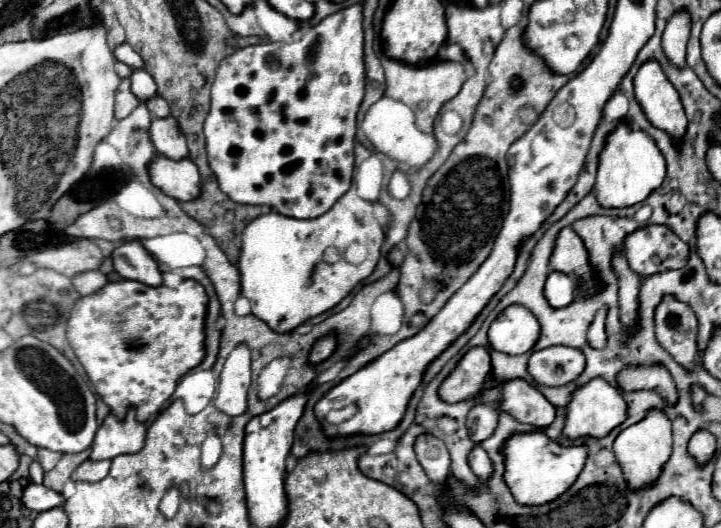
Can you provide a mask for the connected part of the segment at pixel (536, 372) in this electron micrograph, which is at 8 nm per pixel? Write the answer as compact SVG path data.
M551 346L533 352L529 358L529 372L537 384L565 386L581 376L585 370L585 356L577 348Z

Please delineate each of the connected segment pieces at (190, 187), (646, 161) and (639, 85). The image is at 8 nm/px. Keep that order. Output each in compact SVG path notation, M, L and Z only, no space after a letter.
M157 156L151 162L151 182L179 202L197 200L203 190L199 168L189 158L175 162L165 156Z
M619 124L615 132L607 136L607 144L599 156L599 170L595 182L595 196L603 208L625 208L637 202L643 202L653 190L657 190L665 180L665 158L659 152L657 144L641 130L633 130L627 124Z
M655 60L639 68L635 76L635 98L649 122L667 132L673 144L679 146L687 132L687 116L679 94Z

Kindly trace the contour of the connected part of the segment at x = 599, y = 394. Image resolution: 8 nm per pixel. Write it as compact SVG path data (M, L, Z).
M595 378L589 384L585 384L583 388L579 388L567 408L569 408L569 412L567 412L563 434L569 440L579 440L585 436L605 438L607 434L611 434L617 426L621 426L627 420L627 402L623 400L621 392L615 386L607 384L603 378Z

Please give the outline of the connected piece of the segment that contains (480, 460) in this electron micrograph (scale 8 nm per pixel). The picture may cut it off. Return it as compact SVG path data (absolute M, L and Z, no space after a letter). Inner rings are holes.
M477 444L475 448L473 448L473 452L469 454L469 466L471 466L471 470L483 480L483 482L487 482L489 478L491 478L491 474L493 474L493 462L491 462L491 458L487 456L487 452Z

